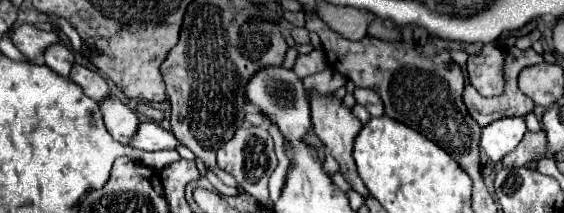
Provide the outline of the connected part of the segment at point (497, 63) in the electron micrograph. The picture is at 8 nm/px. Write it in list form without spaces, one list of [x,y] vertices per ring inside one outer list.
[[[490,43],[478,55],[468,57],[468,79],[470,85],[482,97],[496,97],[504,91],[504,55],[502,51]]]

